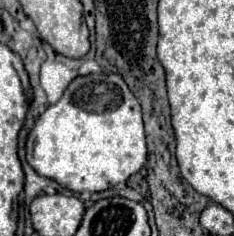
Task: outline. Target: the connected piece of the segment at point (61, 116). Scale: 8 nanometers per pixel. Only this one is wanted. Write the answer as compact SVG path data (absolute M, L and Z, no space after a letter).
M88 74L78 76L70 82L60 102L46 108L46 112L36 120L30 138L36 142L30 166L44 178L56 180L60 186L72 192L102 192L126 182L146 164L146 136L142 110L136 96L128 90L126 82L118 74Z

